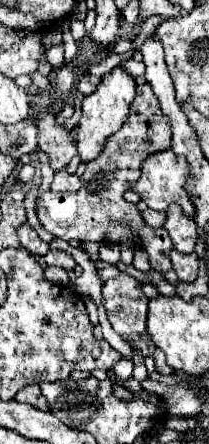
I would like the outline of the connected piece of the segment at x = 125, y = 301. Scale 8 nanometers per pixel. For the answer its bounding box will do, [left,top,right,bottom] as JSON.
[103,273,155,357]

